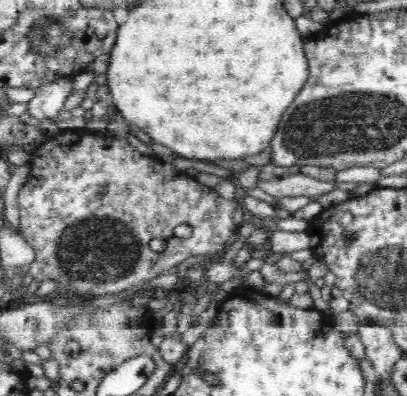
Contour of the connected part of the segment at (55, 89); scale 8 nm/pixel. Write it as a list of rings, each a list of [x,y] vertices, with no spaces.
[[[76,75],[71,77],[57,77],[40,88],[35,89],[36,94],[27,104],[26,112],[37,121],[50,121],[56,117],[62,109],[70,92],[73,92],[69,82]]]

